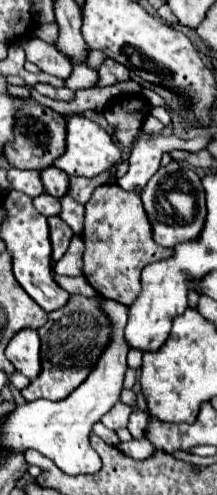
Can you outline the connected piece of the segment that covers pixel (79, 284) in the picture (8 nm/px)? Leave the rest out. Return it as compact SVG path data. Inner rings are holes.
M52 273L52 275L54 275L54 281L62 289L66 289L70 295L84 295L84 297L96 295L96 291L88 285L86 277L82 277L82 275L78 275L78 277L64 277L64 275L56 275L56 273Z

